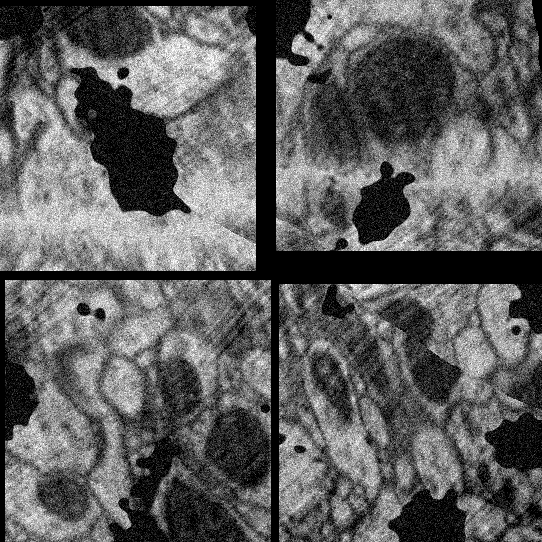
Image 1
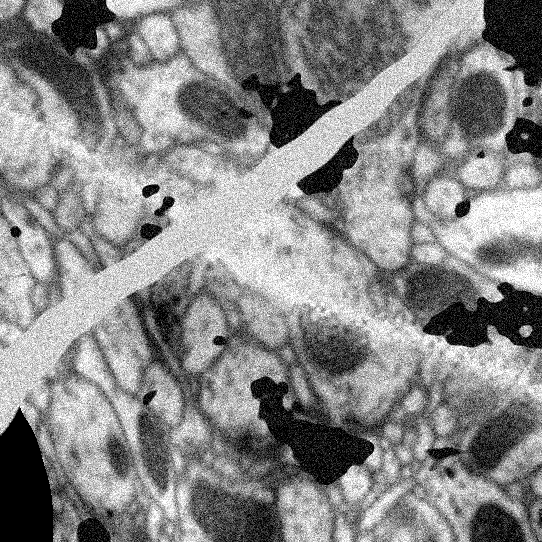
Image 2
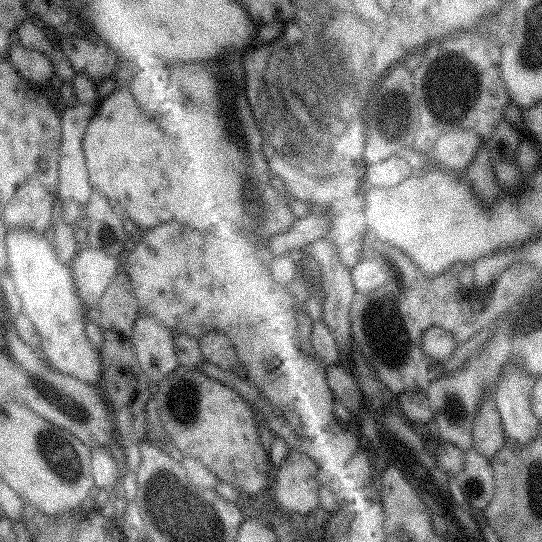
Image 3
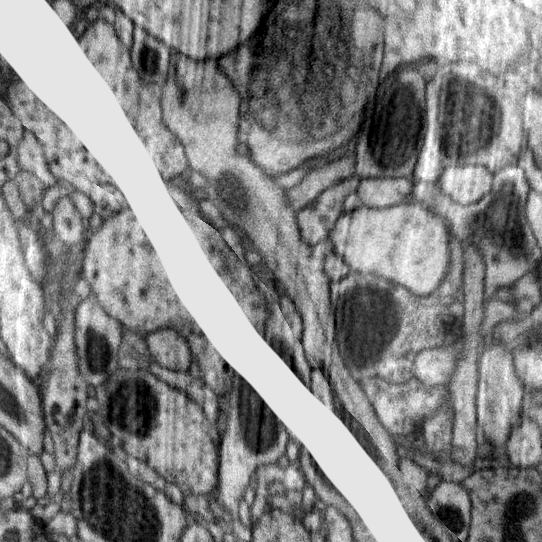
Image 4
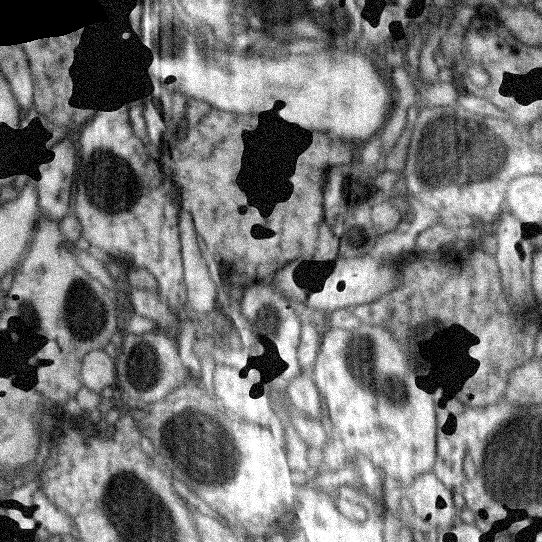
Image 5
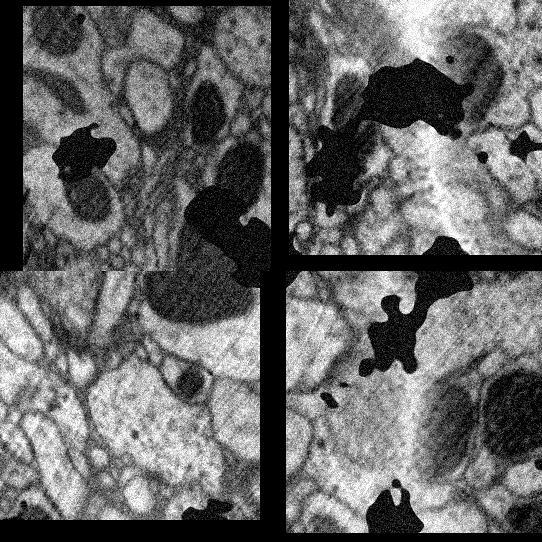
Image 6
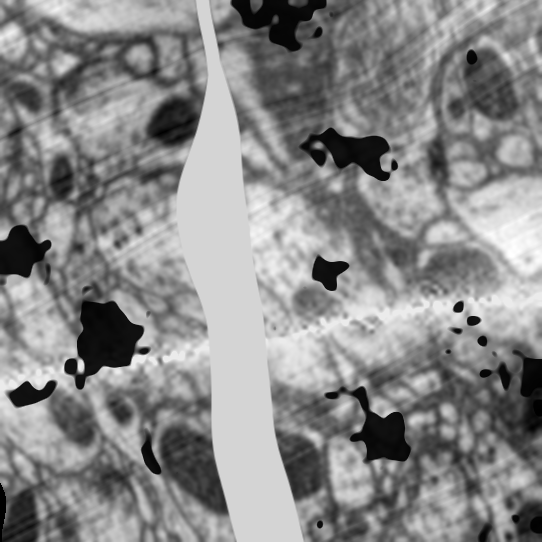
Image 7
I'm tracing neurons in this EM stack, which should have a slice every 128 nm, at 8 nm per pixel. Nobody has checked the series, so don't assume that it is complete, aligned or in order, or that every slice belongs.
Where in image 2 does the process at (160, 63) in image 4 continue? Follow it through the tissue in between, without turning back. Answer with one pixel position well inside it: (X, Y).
(157, 30)

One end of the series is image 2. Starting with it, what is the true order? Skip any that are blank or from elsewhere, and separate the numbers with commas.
2, 7, 3, 4, 6, 1, 5

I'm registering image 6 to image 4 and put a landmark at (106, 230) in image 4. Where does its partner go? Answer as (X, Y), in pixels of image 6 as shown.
(165, 489)

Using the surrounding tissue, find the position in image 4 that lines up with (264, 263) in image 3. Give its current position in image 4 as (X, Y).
(233, 231)

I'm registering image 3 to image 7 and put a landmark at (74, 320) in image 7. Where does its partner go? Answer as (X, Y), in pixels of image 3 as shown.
(94, 355)

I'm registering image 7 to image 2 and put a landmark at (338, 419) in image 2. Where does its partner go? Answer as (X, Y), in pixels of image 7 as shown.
(365, 381)

